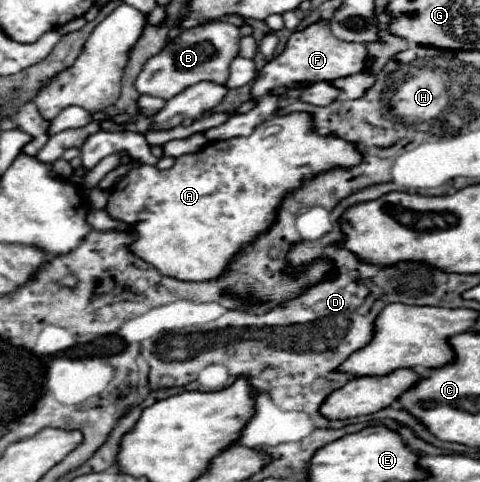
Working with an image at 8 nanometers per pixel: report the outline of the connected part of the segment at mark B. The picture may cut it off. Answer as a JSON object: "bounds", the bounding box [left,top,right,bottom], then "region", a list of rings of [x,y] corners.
{"bounds":[135,23,239,99],"region":[[[209,23],[201,29],[195,27],[183,31],[173,43],[165,45],[165,49],[159,55],[147,61],[135,83],[137,91],[143,95],[171,99],[185,87],[205,79],[225,83],[229,79],[229,65],[239,55],[239,37],[239,27],[231,23]]]}

